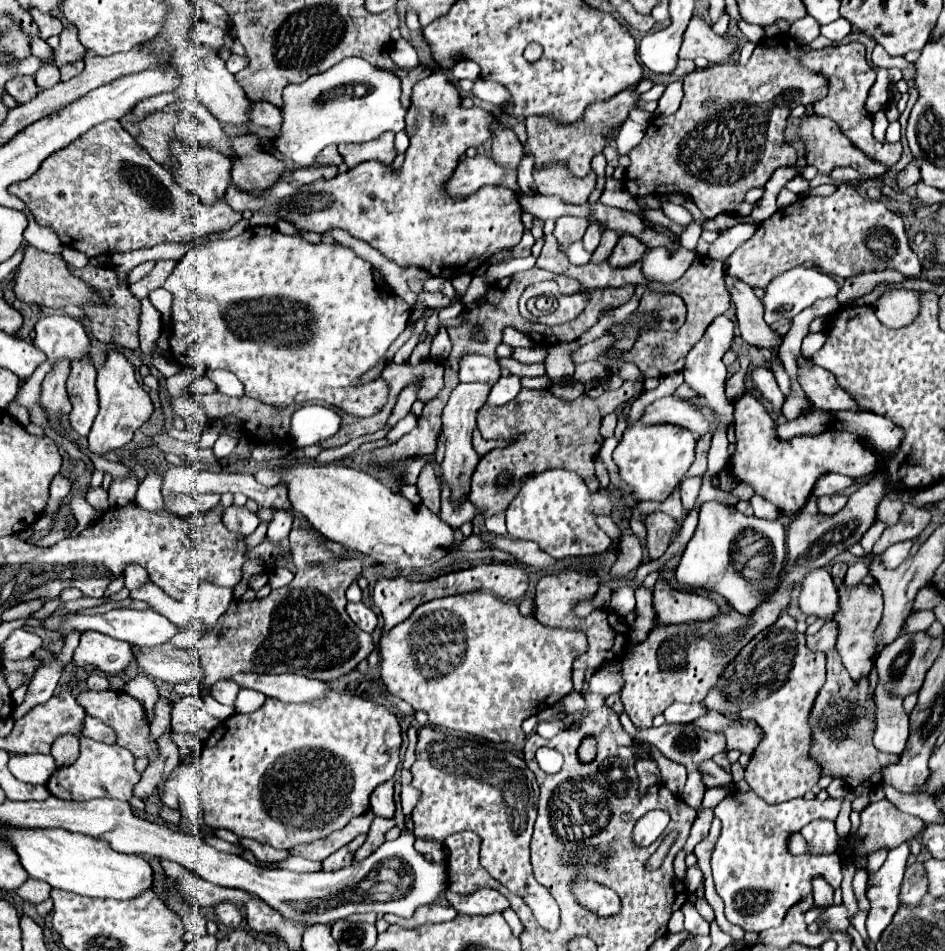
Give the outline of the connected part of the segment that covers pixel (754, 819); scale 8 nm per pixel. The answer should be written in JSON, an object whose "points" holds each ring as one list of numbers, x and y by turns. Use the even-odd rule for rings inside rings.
{"points":[[858,786,858,788,850,790,844,798,826,798,824,802,816,800,816,798,814,800,794,798,794,800,788,800,784,804,764,804,764,800,760,800,754,792,746,792,746,794,736,792,732,796,726,796,714,808,714,816,722,820,722,832,720,832,718,840,716,840,714,850,712,850,710,864,712,864,716,892,724,900,728,922,740,926,744,932,762,932,762,930,768,930,772,926,778,926,782,922,784,914,788,912,788,908,792,904,796,904,800,898,804,898,812,890,810,880,814,876,824,876,834,890,840,888,842,882,842,870,840,870,842,862,840,862,838,854,832,854,832,856,808,856,808,854,792,856,786,850,786,844,788,844,790,834,798,832,810,820,814,820,814,818,834,820,838,816,838,812,840,812,840,804,844,800,854,802,856,798,860,798,864,794,868,794,868,788]]}

